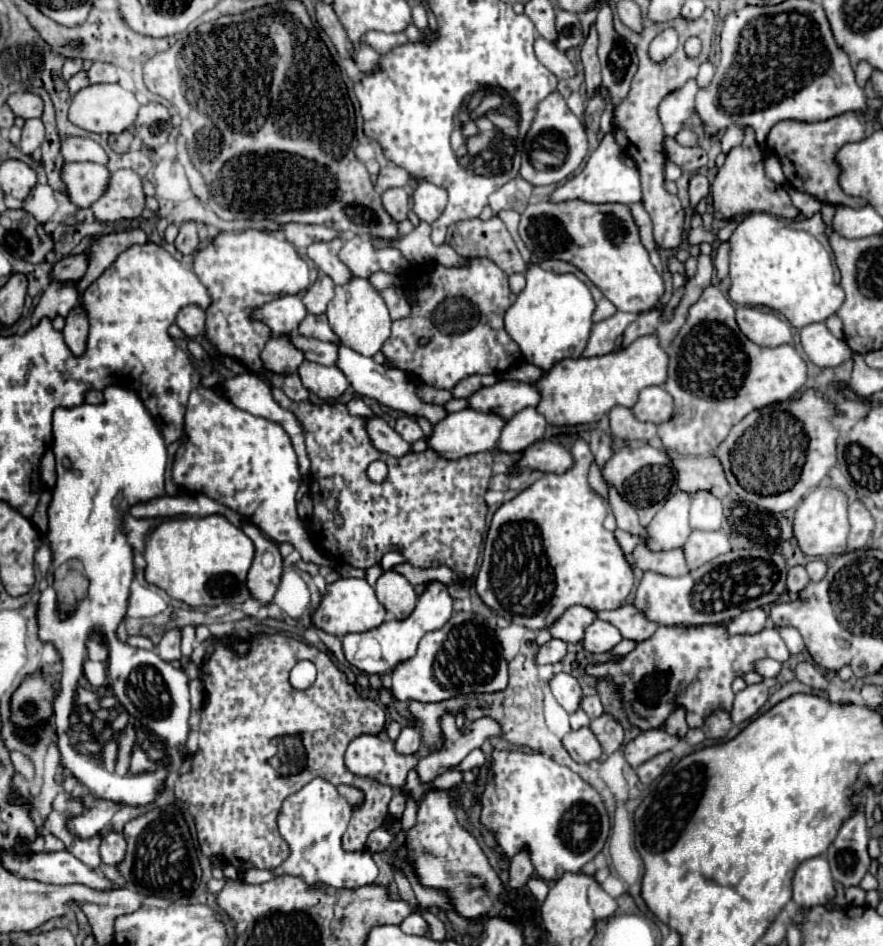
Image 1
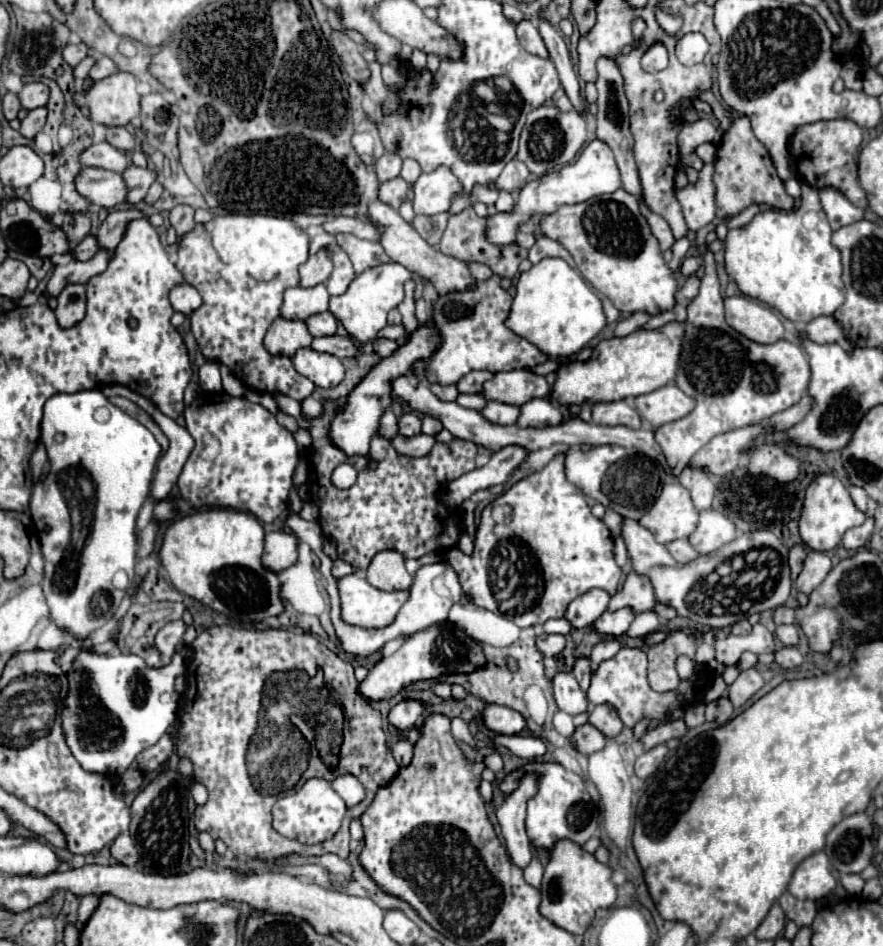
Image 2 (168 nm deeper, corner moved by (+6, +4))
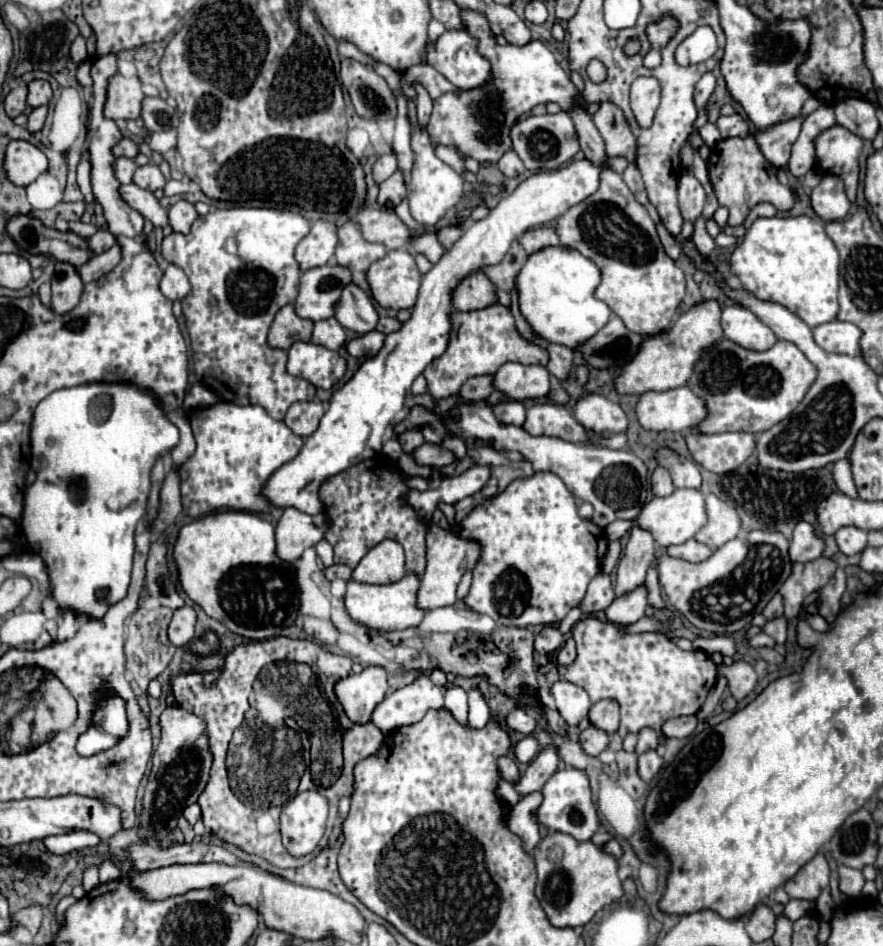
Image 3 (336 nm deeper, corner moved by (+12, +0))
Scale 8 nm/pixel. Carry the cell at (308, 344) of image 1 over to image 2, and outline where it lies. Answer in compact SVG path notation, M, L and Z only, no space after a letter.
M329 335L329 337L315 337L313 343L311 343L311 349L315 351L321 351L321 353L331 353L339 359L345 359L345 357L355 357L359 351L357 351L357 345L351 337L339 337L339 335Z

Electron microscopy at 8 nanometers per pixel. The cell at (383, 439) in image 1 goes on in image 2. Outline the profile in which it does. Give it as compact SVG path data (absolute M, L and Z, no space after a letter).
M415 435L415 437L393 437L391 439L391 445L401 453L401 455L407 455L407 457L423 457L431 451L431 447L435 445L435 439L429 437L429 435Z

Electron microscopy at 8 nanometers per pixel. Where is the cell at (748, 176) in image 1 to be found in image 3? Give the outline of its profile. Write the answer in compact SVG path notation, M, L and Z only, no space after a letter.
M749 135L747 139L741 137L729 137L715 145L711 151L711 157L707 159L709 177L715 189L715 195L719 199L719 205L725 205L729 209L729 227L737 227L745 221L747 213L761 201L767 201L775 205L779 211L789 211L793 207L793 195L791 189L781 185L777 181L777 167L773 167L757 147L755 139Z

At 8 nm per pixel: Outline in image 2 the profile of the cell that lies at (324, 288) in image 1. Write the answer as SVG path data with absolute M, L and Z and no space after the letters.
M319 249L315 255L311 255L307 259L307 263L303 263L299 267L299 275L301 275L301 287L309 289L315 287L319 283L325 283L327 277L331 275L331 257L327 257L327 249Z

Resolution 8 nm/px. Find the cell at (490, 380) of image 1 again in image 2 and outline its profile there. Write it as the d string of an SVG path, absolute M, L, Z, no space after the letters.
M471 371L461 377L461 381L457 383L457 391L459 393L481 393L483 383L489 381L491 377L493 377L491 371Z

